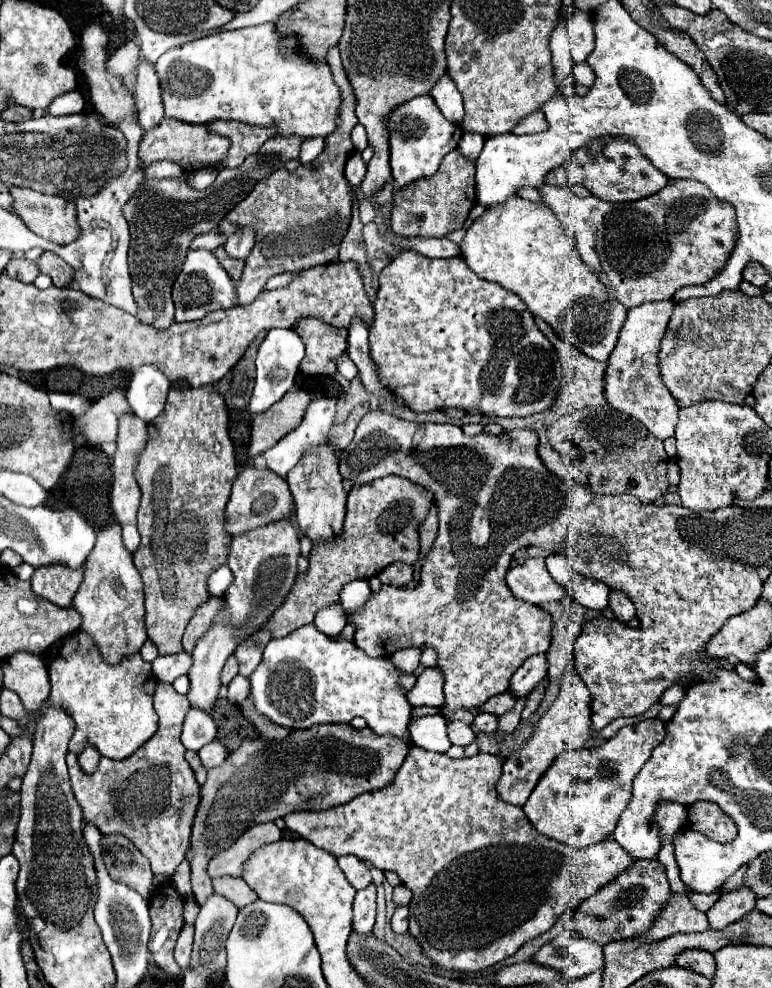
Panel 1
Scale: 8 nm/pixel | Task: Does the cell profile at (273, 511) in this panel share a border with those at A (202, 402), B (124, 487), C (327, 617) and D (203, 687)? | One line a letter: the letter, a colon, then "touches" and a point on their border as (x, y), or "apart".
A: touches (226, 505)
B: apart
C: apart
D: touches (261, 526)

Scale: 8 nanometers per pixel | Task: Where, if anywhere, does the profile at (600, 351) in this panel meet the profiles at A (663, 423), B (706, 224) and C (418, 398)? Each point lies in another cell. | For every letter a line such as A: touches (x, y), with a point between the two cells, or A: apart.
A: touches (618, 335)
B: touches (596, 274)
C: touches (499, 285)

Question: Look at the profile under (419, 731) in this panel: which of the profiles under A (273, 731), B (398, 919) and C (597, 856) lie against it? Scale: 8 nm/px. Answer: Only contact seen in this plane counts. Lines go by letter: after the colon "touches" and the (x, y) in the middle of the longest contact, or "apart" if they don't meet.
A: apart
B: apart
C: touches (427, 749)

